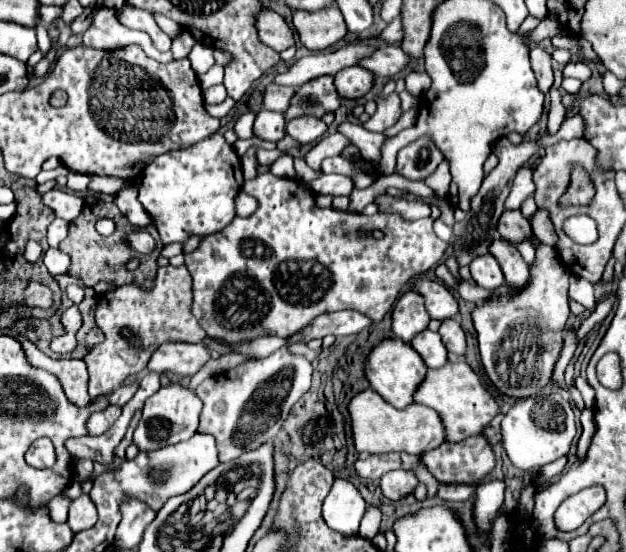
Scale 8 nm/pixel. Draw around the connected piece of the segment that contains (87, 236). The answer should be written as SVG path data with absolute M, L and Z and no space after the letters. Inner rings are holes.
M98 202L98 204L92 204L92 206L86 206L82 210L82 214L70 222L70 228L68 228L68 236L60 242L60 248L64 252L70 254L72 258L72 266L68 270L70 276L82 280L86 286L94 286L96 282L100 280L106 280L106 282L114 282L114 284L126 284L126 282L138 282L138 284L150 284L150 280L156 276L156 270L158 270L158 264L156 264L156 258L158 258L158 252L160 252L160 240L158 240L158 232L156 228L148 228L150 234L154 234L156 242L158 242L158 248L152 252L152 254L136 254L132 252L122 240L126 234L134 232L132 230L132 224L122 216L118 214L114 220L116 220L116 230L112 236L108 238L102 238L96 234L94 230L94 222L100 218L100 216L106 216L106 212L110 212L108 216L114 216L114 206L106 206L104 202ZM132 258L138 258L140 266L136 270L128 270L126 264L132 260Z

